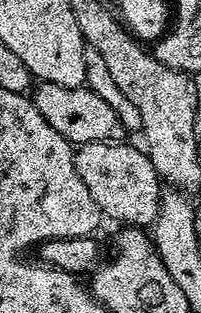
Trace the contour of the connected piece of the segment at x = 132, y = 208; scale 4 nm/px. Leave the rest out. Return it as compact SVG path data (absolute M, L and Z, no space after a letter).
M90 142L78 147L75 163L79 166L79 175L85 180L93 200L97 200L100 211L115 222L123 222L127 228L154 227L159 215L161 197L161 179L153 168L151 157L146 149L127 146L121 142Z

